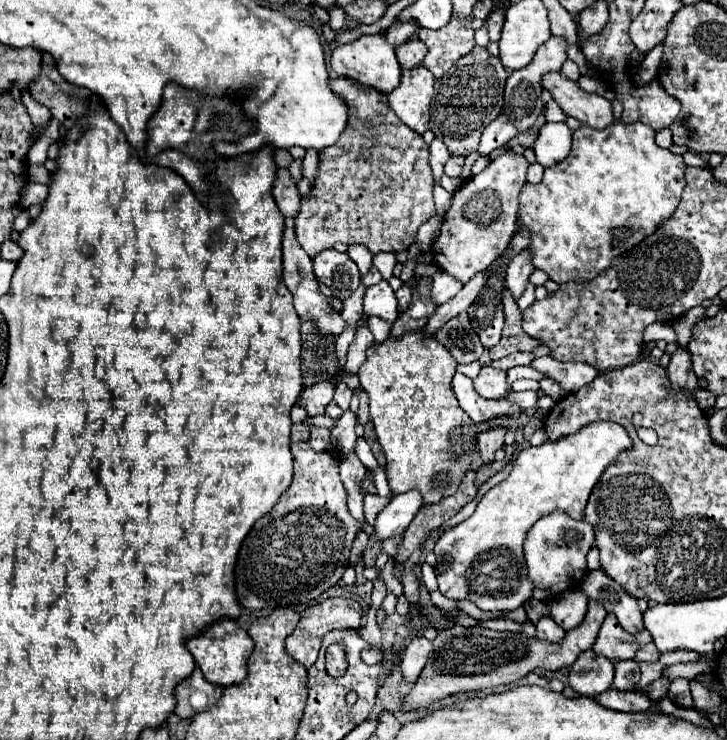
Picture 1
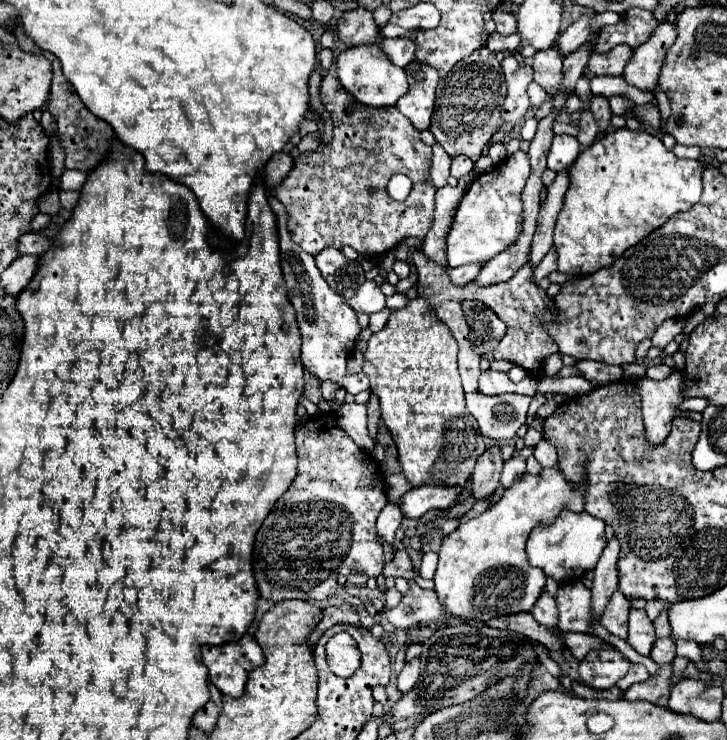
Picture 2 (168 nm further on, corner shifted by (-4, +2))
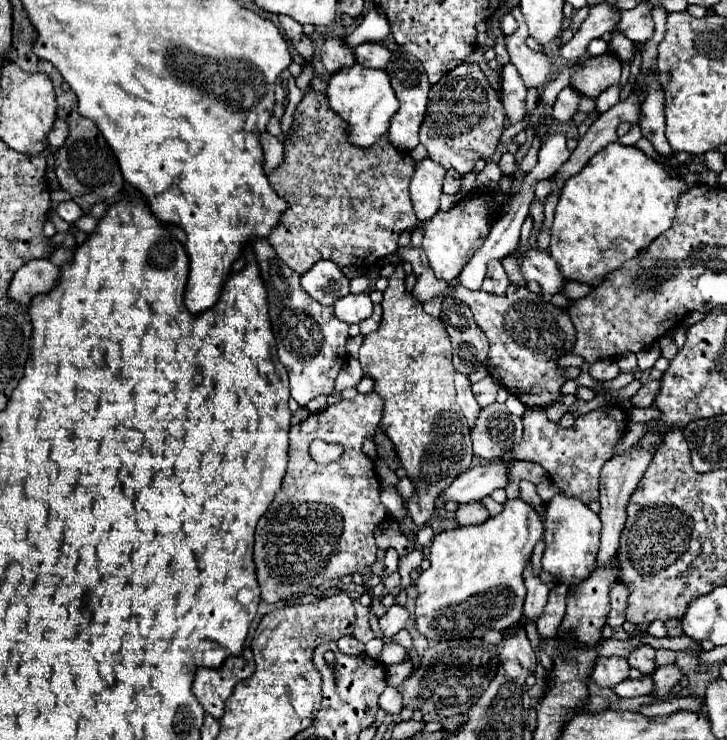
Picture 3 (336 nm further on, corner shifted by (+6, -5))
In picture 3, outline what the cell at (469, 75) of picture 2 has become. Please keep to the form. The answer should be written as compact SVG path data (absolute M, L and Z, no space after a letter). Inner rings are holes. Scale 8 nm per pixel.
M462 63L448 71L430 89L430 103L420 127L420 143L428 149L428 157L444 169L468 173L478 159L490 159L504 131L504 111L498 91L490 87L486 75L476 63Z

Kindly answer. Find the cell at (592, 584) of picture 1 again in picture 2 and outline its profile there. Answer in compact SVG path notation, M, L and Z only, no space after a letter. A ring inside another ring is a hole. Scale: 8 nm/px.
M630 610L630 628L628 628L626 642L640 656L650 656L654 640L656 640L654 624L648 620L646 612L644 610Z

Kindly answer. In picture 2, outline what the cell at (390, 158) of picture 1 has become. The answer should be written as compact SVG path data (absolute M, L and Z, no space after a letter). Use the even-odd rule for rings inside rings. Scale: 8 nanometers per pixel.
M330 74L322 78L320 100L334 122L334 136L330 144L322 144L314 152L300 154L294 160L294 168L290 170L290 174L272 190L272 194L284 204L288 212L288 232L292 240L312 256L328 246L334 246L338 250L344 246L352 246L362 256L380 256L408 236L424 238L434 222L436 190L432 188L432 184L428 184L432 148L420 140L420 132L416 132L410 120L394 106L360 108L360 104L352 104L352 98ZM392 174L406 174L414 182L414 188L404 202L396 202L386 194L386 184Z

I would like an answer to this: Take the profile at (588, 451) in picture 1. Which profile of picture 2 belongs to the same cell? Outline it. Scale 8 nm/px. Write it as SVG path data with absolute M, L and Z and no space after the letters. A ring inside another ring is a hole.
M542 468L542 474L524 474L522 480L516 480L512 488L504 492L500 502L492 506L490 510L482 512L480 516L460 524L452 534L442 538L440 546L440 562L438 570L434 576L434 592L438 594L440 604L444 606L448 616L462 618L466 622L488 622L496 616L508 616L508 614L518 614L518 612L530 612L536 600L540 598L540 592L546 586L546 574L540 572L540 568L530 566L528 556L526 556L526 540L530 532L536 526L550 526L554 524L556 516L564 508L572 510L584 510L584 488L580 486L574 490L568 486L568 480L558 468Z

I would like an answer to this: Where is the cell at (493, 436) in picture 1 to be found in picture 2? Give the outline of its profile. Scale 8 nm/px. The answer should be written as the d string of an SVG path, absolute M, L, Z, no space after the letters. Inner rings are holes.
M492 446L488 452L484 452L474 468L472 474L472 496L474 500L484 500L496 492L500 486L500 474L502 474L502 456L500 448Z

